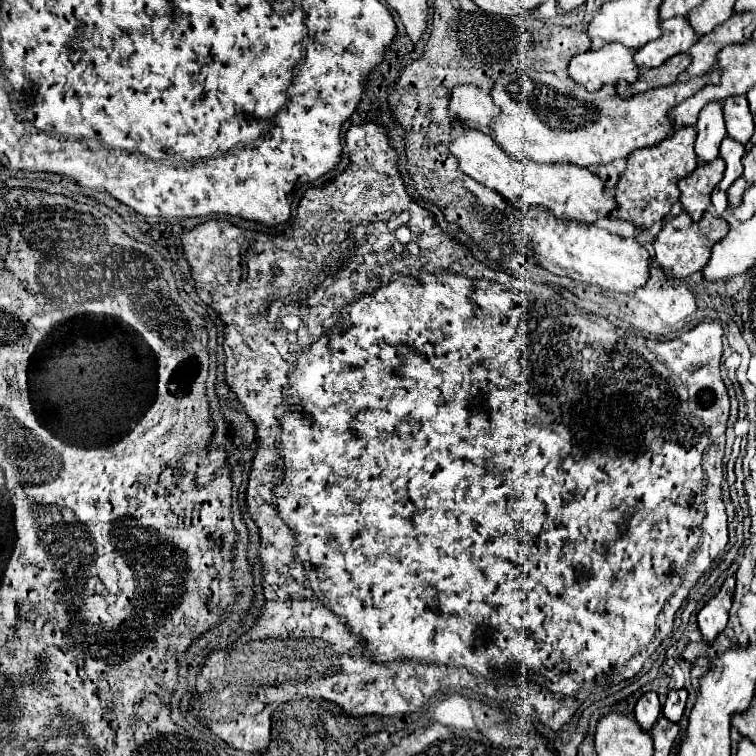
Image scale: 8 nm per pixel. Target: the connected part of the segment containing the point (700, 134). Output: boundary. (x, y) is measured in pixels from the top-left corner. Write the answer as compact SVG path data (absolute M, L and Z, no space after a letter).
M709 101L701 109L695 127L697 127L697 141L695 141L697 157L705 163L713 161L715 157L719 157L719 145L727 135L721 101Z

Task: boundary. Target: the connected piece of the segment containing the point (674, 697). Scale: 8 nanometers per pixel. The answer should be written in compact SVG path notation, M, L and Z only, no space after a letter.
M673 689L663 705L663 717L667 717L669 721L677 723L683 715L685 709L685 701L687 701L687 691L685 689Z

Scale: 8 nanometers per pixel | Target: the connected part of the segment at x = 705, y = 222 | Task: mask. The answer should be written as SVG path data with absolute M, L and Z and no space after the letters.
M685 211L679 213L677 217L671 217L665 221L663 231L655 237L653 247L655 247L655 261L661 265L667 277L677 277L685 279L695 271L701 271L709 257L711 257L711 247L721 241L729 233L729 221L725 217L715 217L711 213L705 213L699 221L693 221Z

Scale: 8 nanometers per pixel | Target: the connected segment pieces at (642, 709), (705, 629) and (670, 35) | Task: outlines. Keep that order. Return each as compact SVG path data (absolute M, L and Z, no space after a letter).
M653 691L645 693L635 705L637 723L641 725L641 729L649 731L655 725L655 721L659 719L659 715L661 715L661 703L657 699L657 693L653 693Z
M727 577L719 593L713 599L709 599L707 605L697 613L699 629L707 643L713 641L725 629L729 619L729 609L733 603L733 591L735 591L735 577Z
M687 17L667 19L667 21L663 21L663 37L643 45L643 49L639 49L635 53L635 63L641 69L659 67L669 57L673 57L677 53L687 53L695 45L695 41L699 39L695 35L697 33L689 25Z

